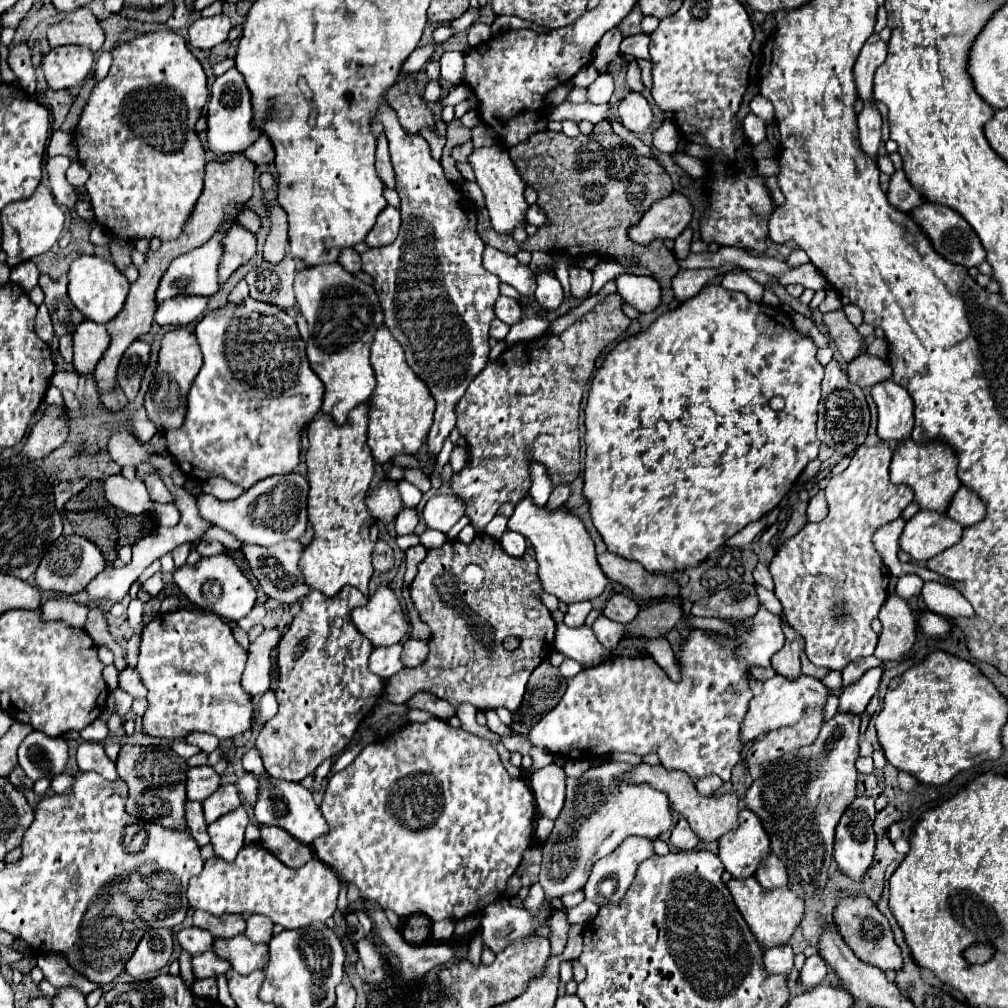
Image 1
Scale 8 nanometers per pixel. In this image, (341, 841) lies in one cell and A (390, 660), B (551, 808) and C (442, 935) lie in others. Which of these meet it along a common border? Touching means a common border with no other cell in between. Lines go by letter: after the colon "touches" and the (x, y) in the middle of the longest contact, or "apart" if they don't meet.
A: apart
B: touches (532, 795)
C: touches (444, 919)

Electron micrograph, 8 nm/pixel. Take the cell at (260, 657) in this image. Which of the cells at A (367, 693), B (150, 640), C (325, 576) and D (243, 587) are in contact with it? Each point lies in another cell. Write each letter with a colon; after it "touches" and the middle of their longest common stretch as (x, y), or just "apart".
A: touches (273, 654)
B: touches (241, 677)
C: apart
D: apart

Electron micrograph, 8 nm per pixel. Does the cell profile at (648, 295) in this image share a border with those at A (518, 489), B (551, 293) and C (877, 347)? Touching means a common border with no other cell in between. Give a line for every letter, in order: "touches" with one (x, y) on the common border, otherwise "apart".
A: touches (620, 296)
B: apart
C: apart

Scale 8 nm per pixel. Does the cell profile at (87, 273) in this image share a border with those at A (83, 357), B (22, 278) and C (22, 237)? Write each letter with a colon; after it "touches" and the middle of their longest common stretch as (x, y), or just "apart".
A: touches (95, 321)
B: apart
C: apart

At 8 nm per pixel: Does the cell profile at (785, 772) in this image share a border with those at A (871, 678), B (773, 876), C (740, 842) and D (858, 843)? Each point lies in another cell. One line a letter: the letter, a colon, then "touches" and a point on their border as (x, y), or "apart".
A: touches (848, 713)
B: touches (782, 863)
C: touches (762, 825)
D: touches (836, 828)

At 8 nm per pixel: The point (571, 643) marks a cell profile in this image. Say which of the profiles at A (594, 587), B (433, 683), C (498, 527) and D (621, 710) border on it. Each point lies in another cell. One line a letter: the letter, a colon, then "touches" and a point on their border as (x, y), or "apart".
A: apart
B: touches (554, 636)
C: apart
D: touches (597, 663)

